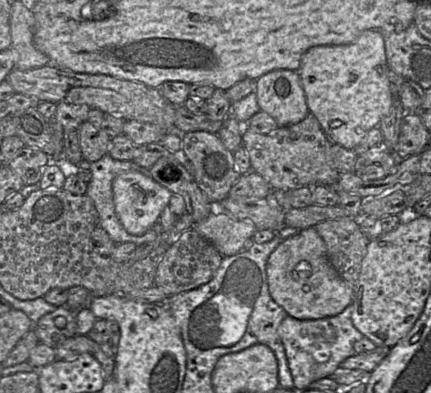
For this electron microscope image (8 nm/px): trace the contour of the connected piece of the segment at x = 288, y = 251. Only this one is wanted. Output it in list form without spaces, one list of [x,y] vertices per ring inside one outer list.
[[[315,227],[283,239],[267,260],[266,274],[271,298],[296,319],[336,316],[354,301],[353,286],[330,263],[325,243]]]

